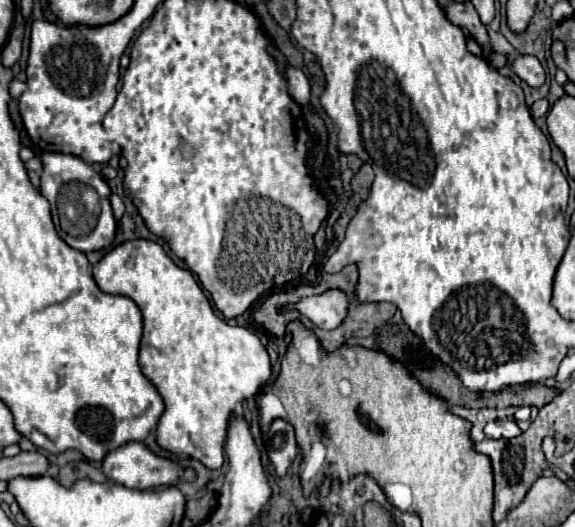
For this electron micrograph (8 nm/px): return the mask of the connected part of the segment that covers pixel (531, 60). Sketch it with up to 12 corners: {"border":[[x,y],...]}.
{"border":[[519,56],[513,72],[533,88],[545,84],[535,56]]}

